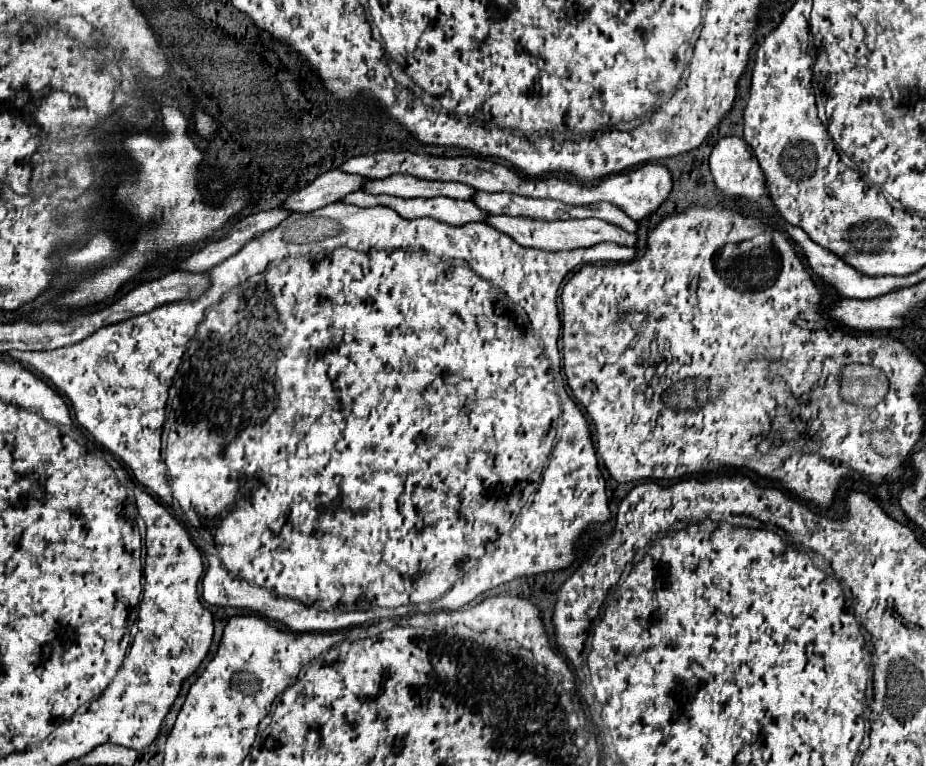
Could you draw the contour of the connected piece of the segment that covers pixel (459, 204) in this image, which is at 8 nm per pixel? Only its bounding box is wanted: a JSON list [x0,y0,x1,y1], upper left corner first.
[343,191,489,225]

